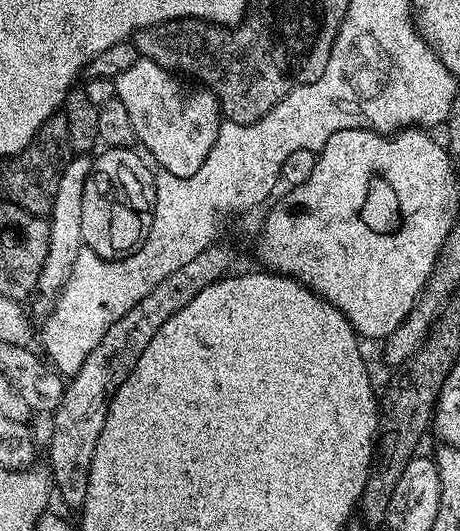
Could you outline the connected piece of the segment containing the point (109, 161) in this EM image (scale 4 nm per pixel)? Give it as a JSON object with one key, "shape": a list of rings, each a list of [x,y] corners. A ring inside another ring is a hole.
{"shape":[[[109,147],[100,150],[92,158],[91,172],[85,181],[84,196],[81,197],[81,237],[82,246],[97,253],[97,257],[121,259],[130,255],[135,248],[143,246],[146,241],[155,216],[156,177],[156,172],[150,171],[146,162],[148,163],[148,160],[138,150],[129,147]]]}

